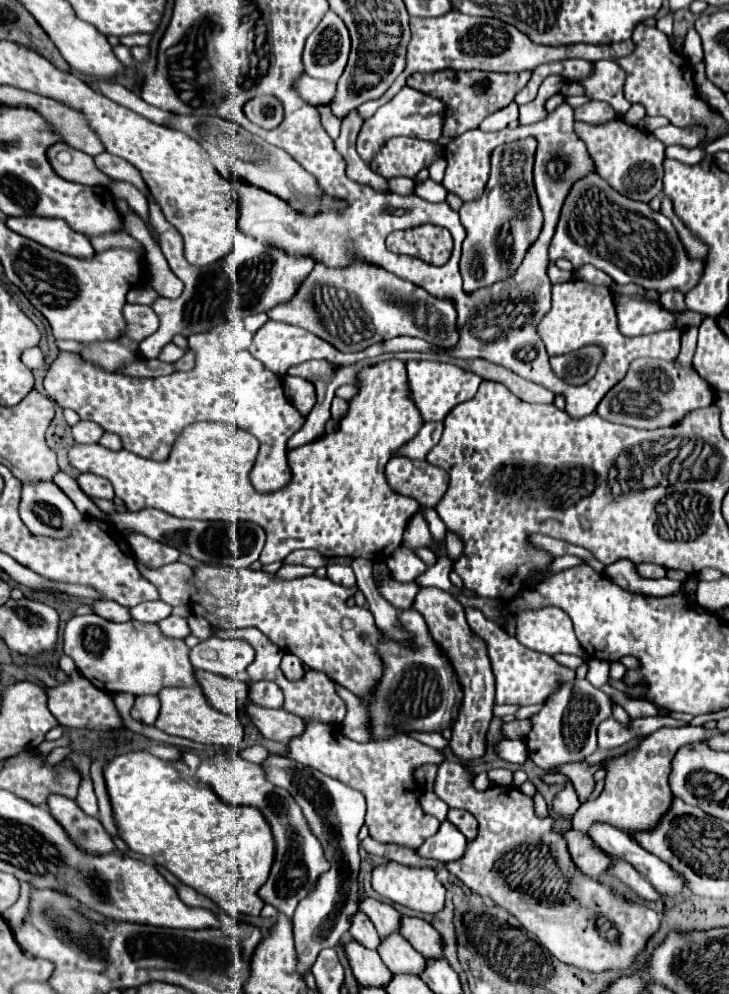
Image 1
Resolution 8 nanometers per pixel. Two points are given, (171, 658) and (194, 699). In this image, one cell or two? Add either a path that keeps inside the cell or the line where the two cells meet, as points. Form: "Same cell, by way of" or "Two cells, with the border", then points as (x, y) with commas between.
Two cells, with the border (158, 696), (159, 691), (161, 691), (161, 689), (171, 687), (188, 687), (189, 685), (194, 685), (196, 682)

